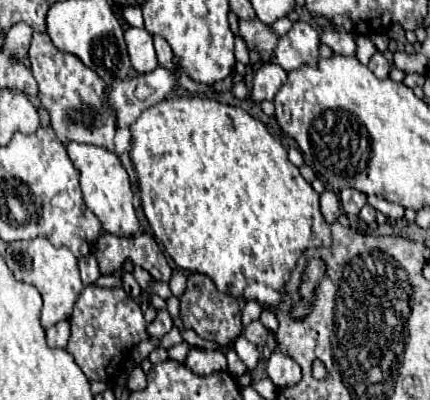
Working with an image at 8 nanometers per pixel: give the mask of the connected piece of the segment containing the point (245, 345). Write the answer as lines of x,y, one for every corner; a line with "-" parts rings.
240,336
240,338
234,342
234,350
236,350
238,358
246,364
248,370
254,370
254,368
256,368
260,354
258,354
258,348
256,348
252,342
248,342
248,340
244,340
244,336

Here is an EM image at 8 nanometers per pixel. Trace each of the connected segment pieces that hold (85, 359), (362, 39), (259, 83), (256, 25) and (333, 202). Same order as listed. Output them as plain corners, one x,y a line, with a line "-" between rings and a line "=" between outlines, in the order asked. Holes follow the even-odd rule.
86,286
82,294
78,296
74,304
74,312
70,316
72,336
68,342
68,352
76,360
76,364
82,368
88,380
108,380
108,366
114,358
120,358
120,354
126,348
136,346
140,340
148,340
148,322
142,316
142,310
136,300
132,300
122,288
100,288
100,286
-
134,320
140,320
140,328
=
358,36
358,48
356,48
356,58
362,64
368,64
370,56
376,52
376,46
372,44
372,40
368,36
=
262,62
252,78
252,90
250,100
262,102
262,100
274,100
274,94
284,84
286,72
276,62
=
240,20
240,36
246,40
248,48
256,46
262,54
262,60
270,60
272,58
272,52
276,48
276,36
274,32
270,30
270,26
262,24
260,20
252,20
252,22
246,22
246,20
=
324,190
320,194
320,204
322,204
322,216
328,224
332,224
338,216
340,216
340,202
338,202
338,196
330,190

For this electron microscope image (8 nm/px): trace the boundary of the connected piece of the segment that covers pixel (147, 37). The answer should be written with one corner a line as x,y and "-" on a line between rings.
128,28
124,32
124,40
126,40
126,46
128,46
130,62
132,62
136,72
148,74
158,66
156,50
154,50
150,32
146,32
144,28

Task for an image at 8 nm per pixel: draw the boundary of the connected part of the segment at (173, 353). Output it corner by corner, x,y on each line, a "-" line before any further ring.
188,344
172,346
172,348
168,350
168,358
170,358
170,360
176,360
176,362
184,362
184,360
186,360
186,356
188,356
188,350
190,350
190,346
188,346

